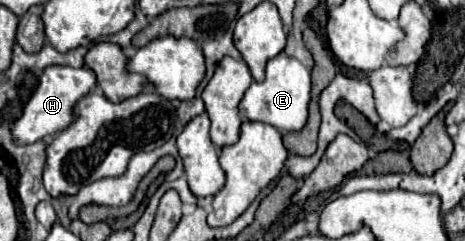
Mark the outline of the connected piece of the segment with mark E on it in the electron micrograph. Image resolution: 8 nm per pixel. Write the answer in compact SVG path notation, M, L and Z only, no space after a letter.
M279 53L267 63L267 77L263 83L251 83L245 91L245 97L239 105L241 115L247 121L261 121L277 127L281 133L301 131L307 123L307 105L311 91L311 75L309 71L293 57Z

